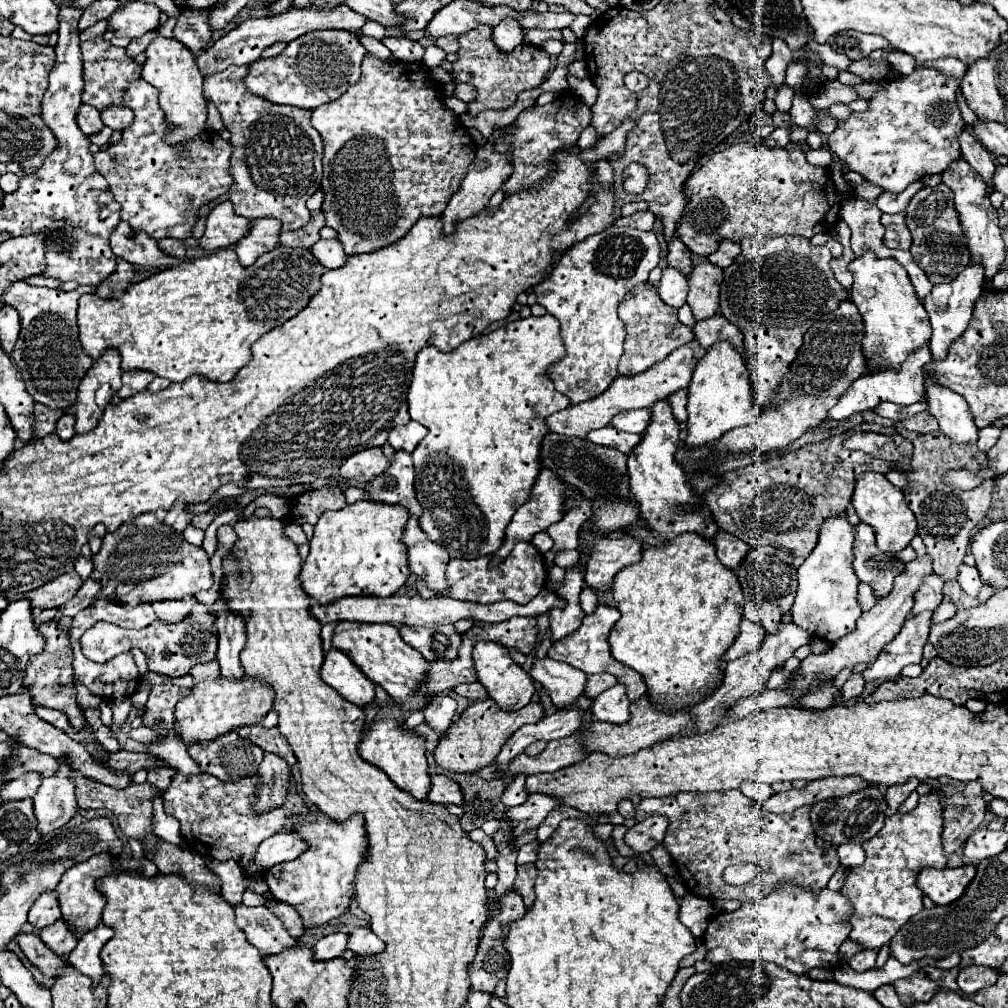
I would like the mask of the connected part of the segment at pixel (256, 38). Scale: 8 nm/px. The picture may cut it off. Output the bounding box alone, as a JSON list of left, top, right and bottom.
[195,6,369,76]

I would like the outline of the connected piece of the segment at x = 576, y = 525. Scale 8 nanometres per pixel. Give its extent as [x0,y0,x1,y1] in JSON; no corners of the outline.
[545,500,591,568]

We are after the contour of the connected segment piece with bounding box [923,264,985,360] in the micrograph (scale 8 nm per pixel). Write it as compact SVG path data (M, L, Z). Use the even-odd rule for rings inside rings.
M969 264L963 268L963 272L949 284L939 284L933 288L933 292L929 294L929 298L925 298L925 310L929 314L929 320L931 320L931 326L933 326L933 336L931 336L931 352L933 352L933 358L943 358L947 354L947 348L949 344L963 334L963 330L969 326L969 320L971 320L971 312L973 312L973 302L975 298L981 296L983 292L983 280L985 280L985 274L983 274L983 268L981 266L975 266L975 264Z

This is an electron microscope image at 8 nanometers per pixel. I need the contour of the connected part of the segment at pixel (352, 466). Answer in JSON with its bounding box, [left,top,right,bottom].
[339,448,389,482]

